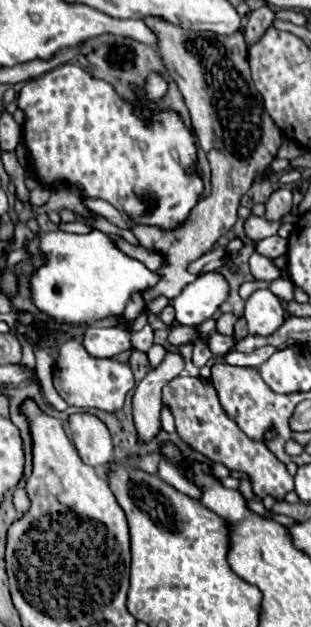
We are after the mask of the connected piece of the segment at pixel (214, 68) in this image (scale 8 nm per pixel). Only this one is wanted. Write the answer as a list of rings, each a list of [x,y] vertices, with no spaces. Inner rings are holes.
[[[144,18],[144,22],[158,38],[158,56],[184,96],[200,148],[206,152],[212,168],[210,194],[198,200],[180,226],[164,230],[158,226],[132,224],[128,220],[132,234],[142,246],[156,248],[166,256],[166,266],[160,268],[164,270],[164,278],[160,280],[160,286],[156,286],[156,294],[144,298],[152,300],[158,296],[176,298],[176,294],[192,282],[194,276],[186,272],[186,266],[208,252],[234,226],[242,194],[250,190],[252,182],[274,160],[282,144],[282,132],[264,110],[260,92],[252,86],[246,42],[240,32],[220,36],[212,32],[184,30],[162,18]]]

